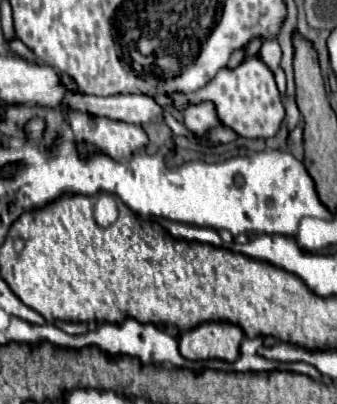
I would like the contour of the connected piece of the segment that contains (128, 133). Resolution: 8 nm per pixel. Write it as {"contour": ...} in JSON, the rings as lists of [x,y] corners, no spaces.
{"contour":[[[78,110],[68,112],[68,122],[74,134],[74,144],[78,150],[78,156],[82,160],[94,156],[94,154],[106,154],[116,162],[124,162],[134,156],[136,150],[144,148],[148,144],[148,136],[142,126],[128,124],[128,122],[114,122],[110,118],[96,118],[92,114],[80,114]]]}

